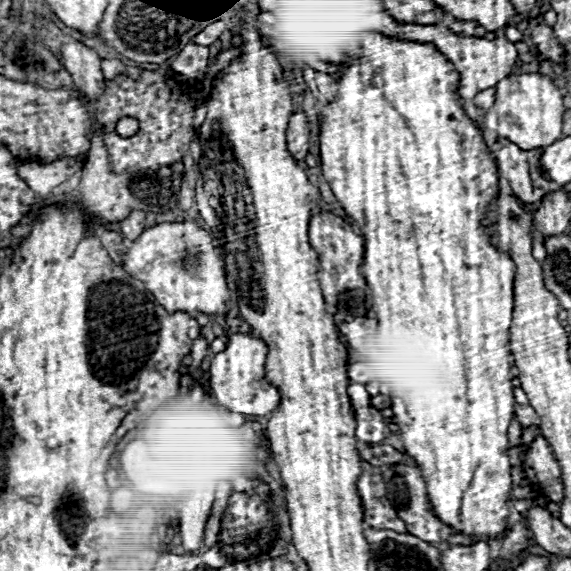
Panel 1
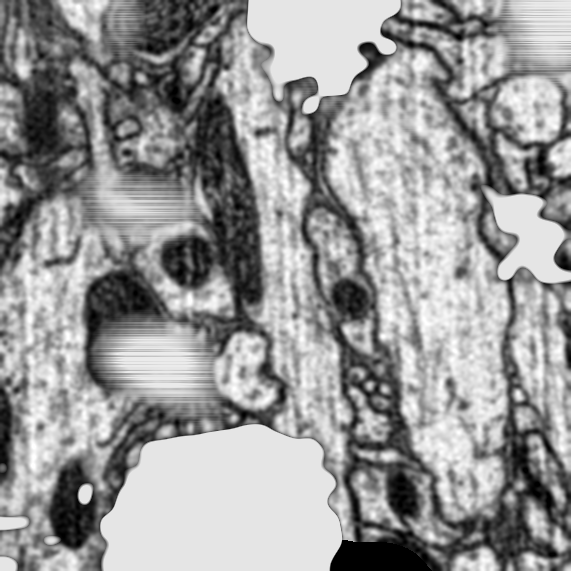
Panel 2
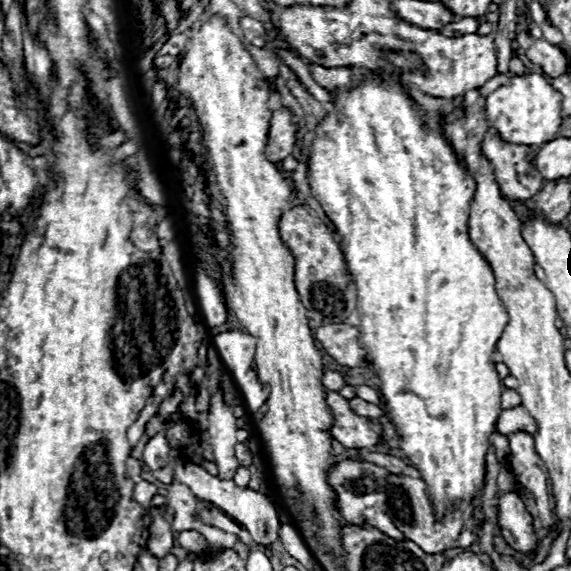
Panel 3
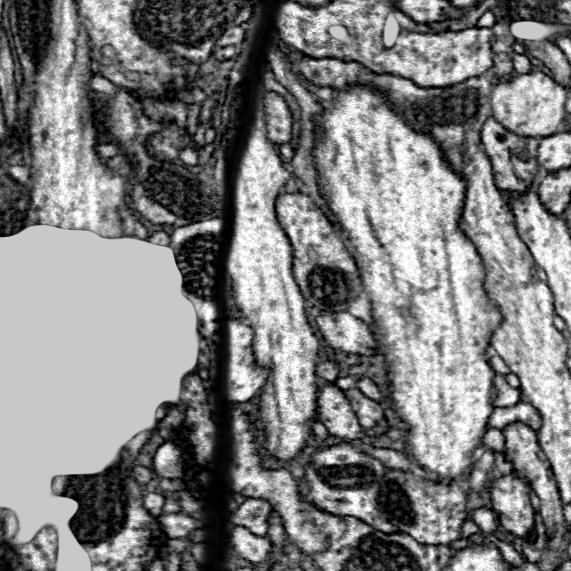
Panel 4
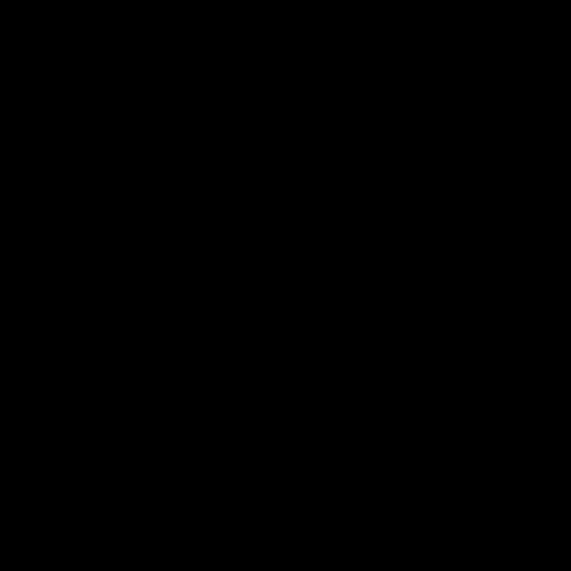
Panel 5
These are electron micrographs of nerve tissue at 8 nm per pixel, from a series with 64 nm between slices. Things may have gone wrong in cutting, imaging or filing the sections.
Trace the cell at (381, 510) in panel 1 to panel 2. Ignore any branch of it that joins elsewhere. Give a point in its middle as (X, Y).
(370, 484)

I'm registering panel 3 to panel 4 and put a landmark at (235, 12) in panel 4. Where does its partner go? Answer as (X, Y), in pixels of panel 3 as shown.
(174, 20)

